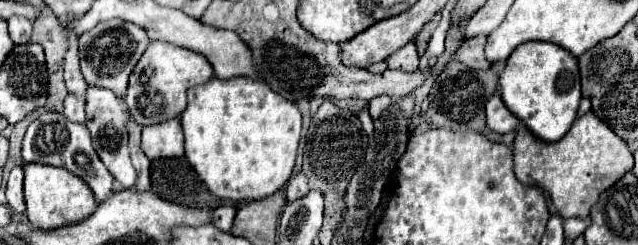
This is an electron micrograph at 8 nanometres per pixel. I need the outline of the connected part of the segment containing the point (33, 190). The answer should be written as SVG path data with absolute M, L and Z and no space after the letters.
M44 163L24 165L24 197L28 207L26 215L36 227L60 227L64 223L76 223L86 219L96 209L96 197L82 179L66 169Z

